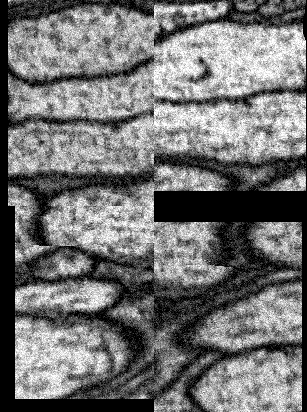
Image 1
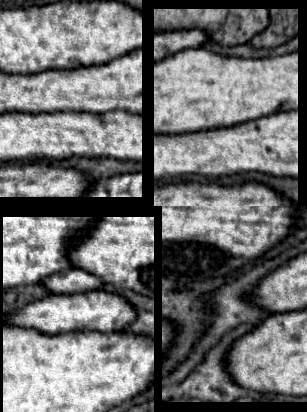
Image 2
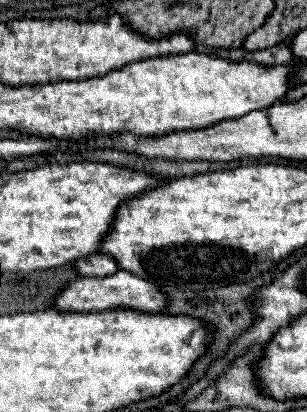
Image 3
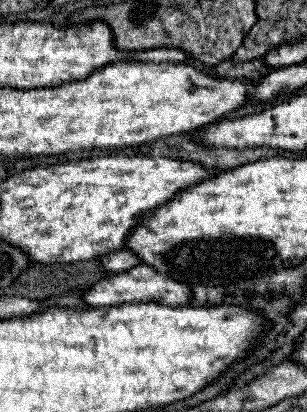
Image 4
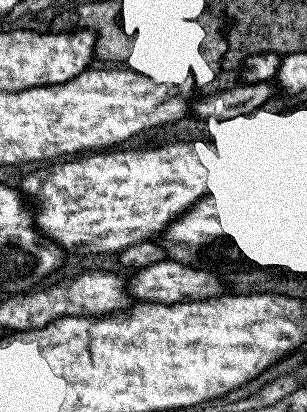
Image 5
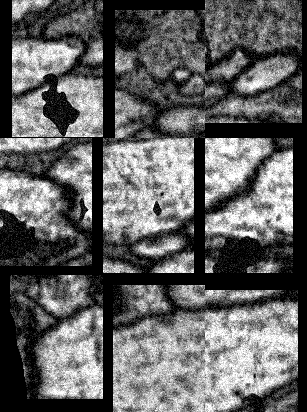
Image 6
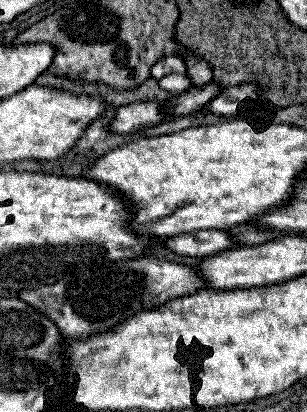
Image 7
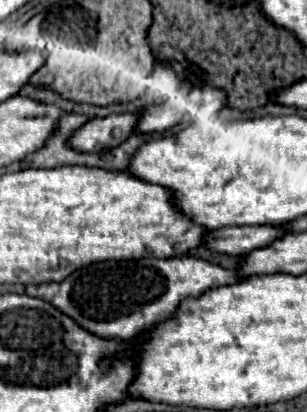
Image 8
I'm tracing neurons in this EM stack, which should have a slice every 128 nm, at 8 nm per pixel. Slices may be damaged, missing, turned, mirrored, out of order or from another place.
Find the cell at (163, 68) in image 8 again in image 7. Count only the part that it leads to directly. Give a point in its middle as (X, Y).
(175, 83)

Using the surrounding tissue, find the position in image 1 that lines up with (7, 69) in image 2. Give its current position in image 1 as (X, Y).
(16, 78)

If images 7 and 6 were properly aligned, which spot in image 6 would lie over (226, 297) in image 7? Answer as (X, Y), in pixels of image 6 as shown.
(216, 312)

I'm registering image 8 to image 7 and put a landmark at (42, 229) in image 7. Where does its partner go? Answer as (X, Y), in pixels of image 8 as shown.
(47, 231)

